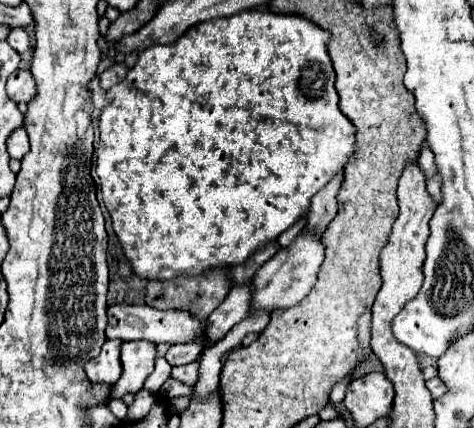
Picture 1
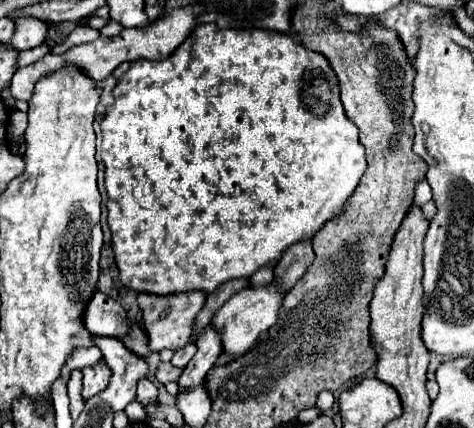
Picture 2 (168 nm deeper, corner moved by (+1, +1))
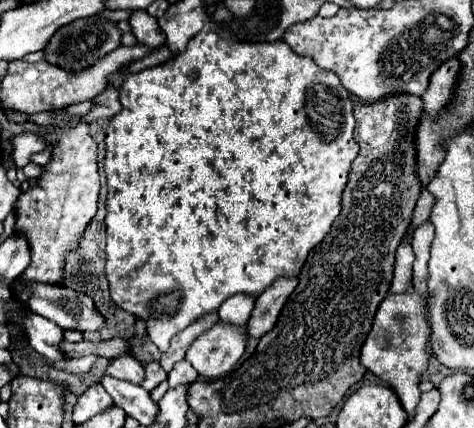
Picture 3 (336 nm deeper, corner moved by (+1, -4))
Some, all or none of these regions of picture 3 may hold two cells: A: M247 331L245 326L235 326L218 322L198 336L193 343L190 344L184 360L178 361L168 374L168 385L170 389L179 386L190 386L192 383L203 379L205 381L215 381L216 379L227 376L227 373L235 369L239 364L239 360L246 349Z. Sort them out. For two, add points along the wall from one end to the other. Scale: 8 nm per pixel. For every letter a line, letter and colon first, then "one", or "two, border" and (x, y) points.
A: two, border (184, 361), (191, 365), (200, 378)

